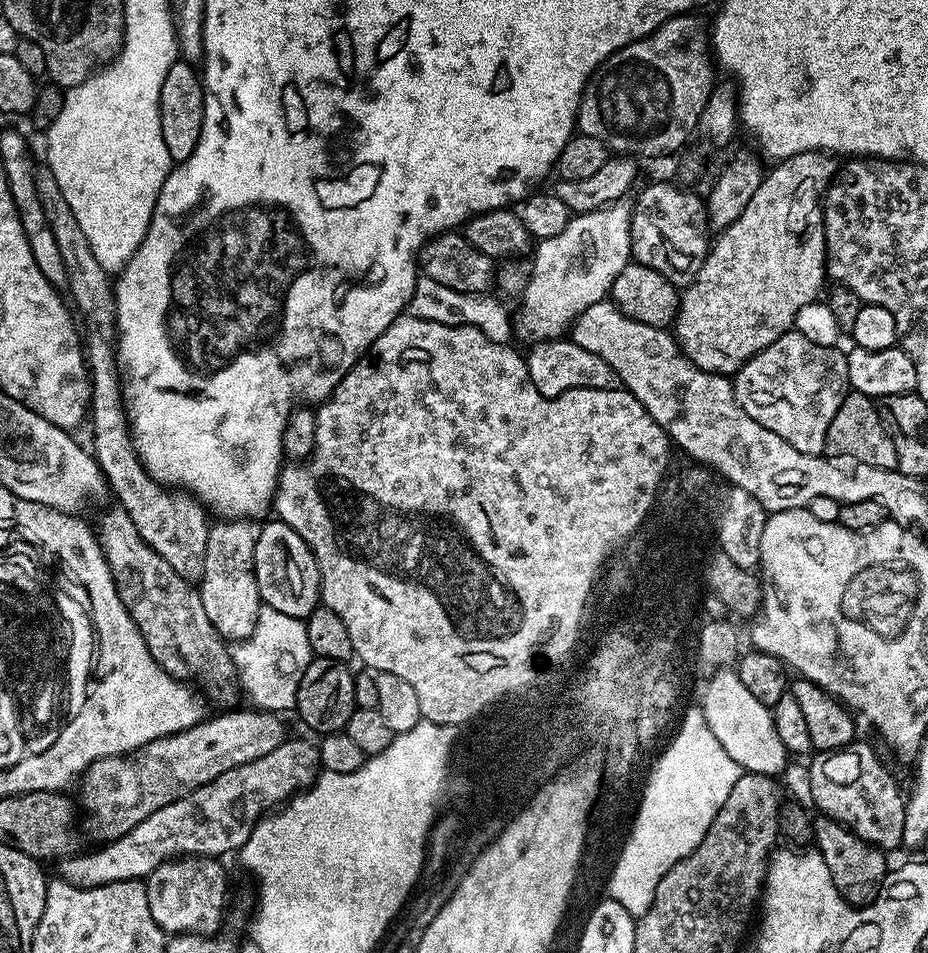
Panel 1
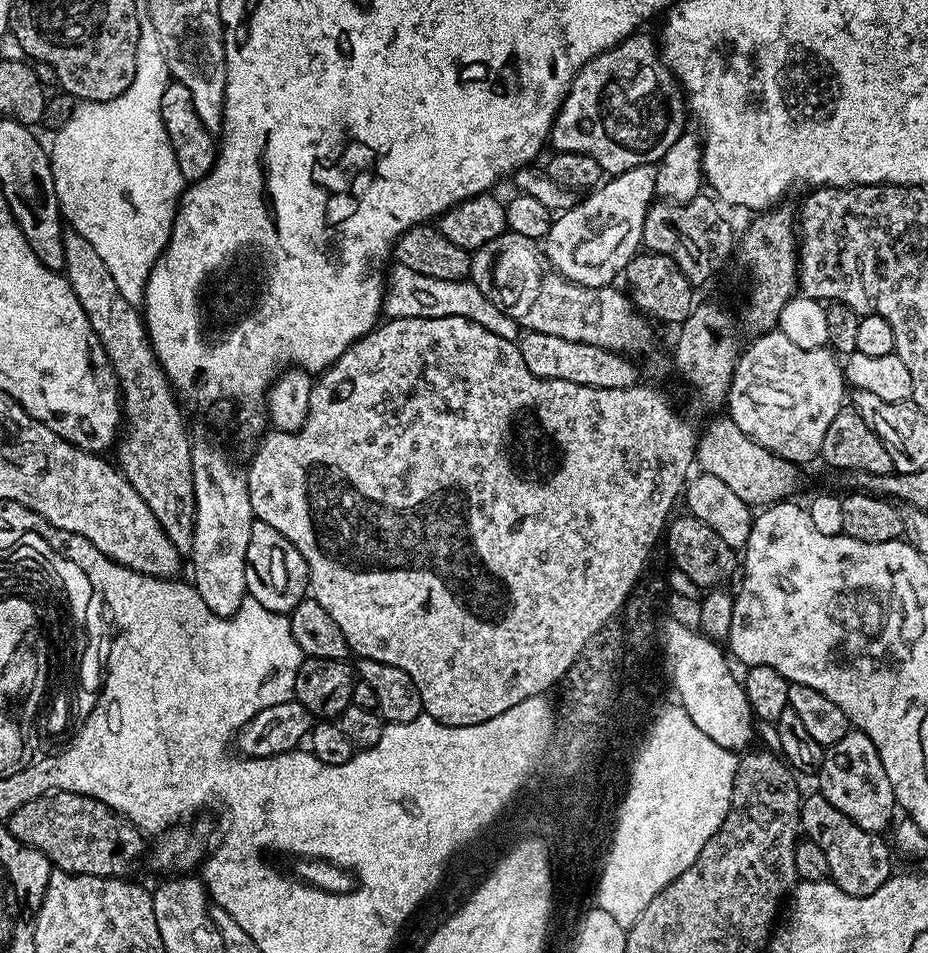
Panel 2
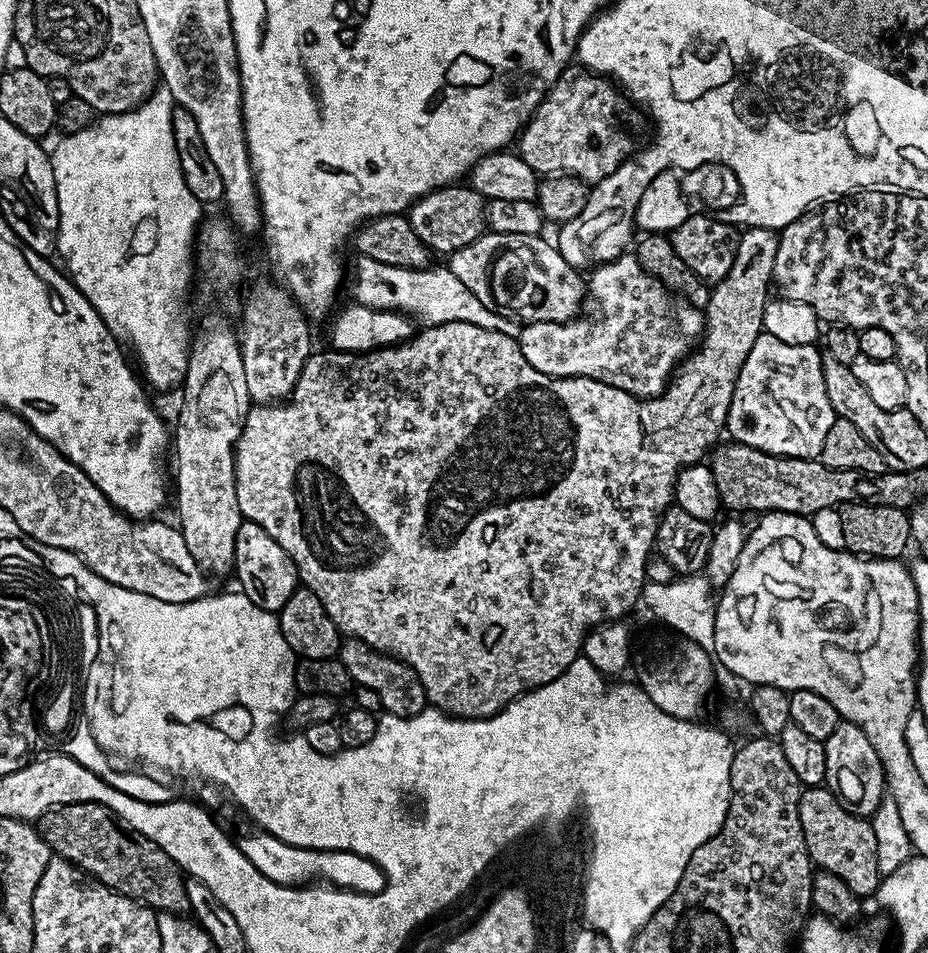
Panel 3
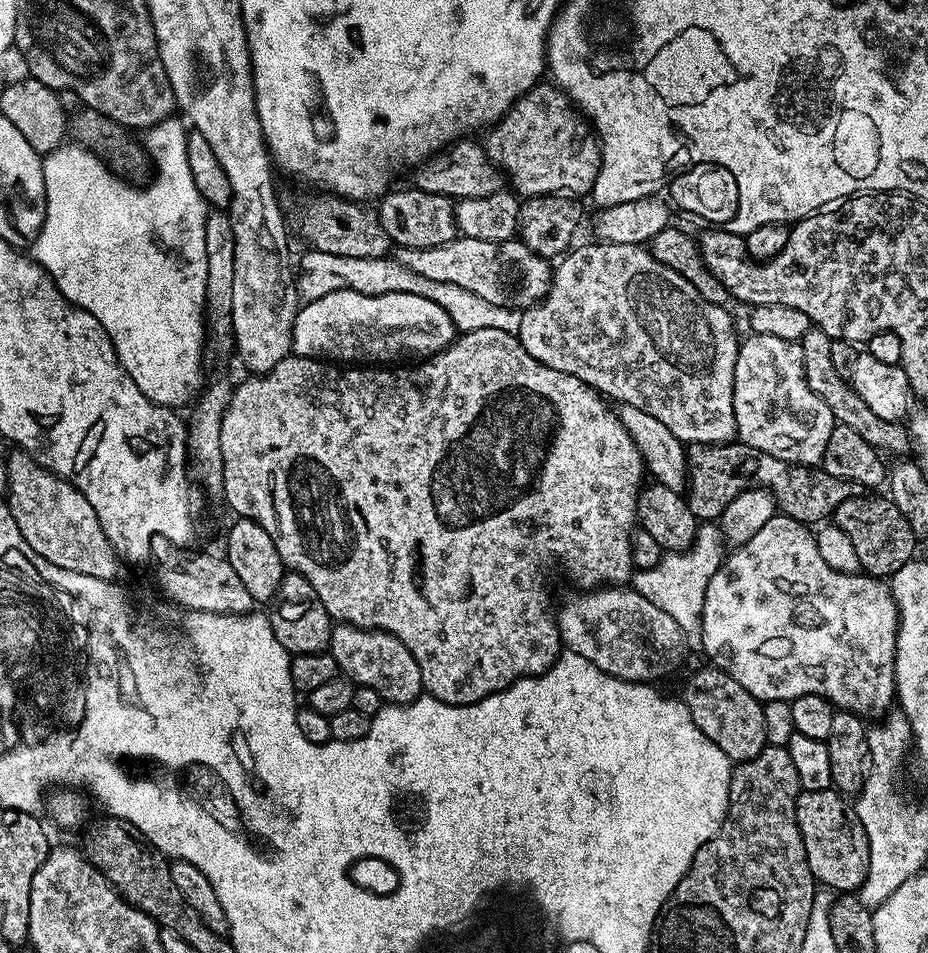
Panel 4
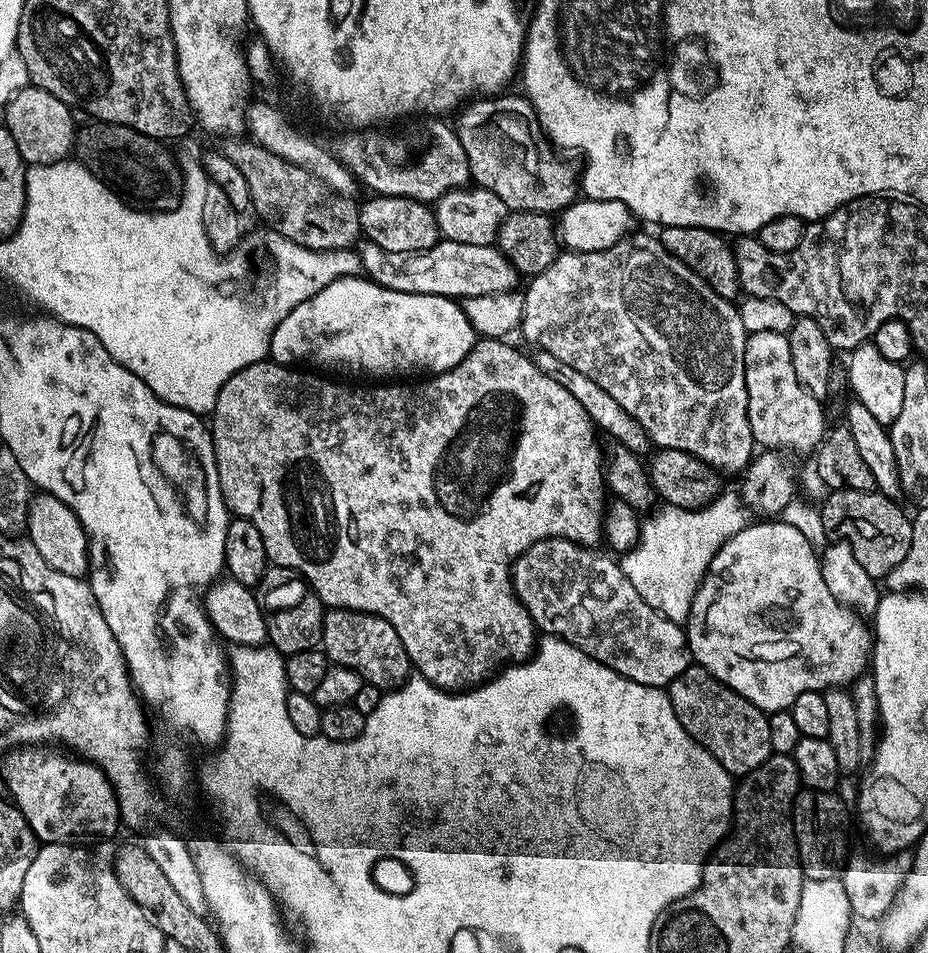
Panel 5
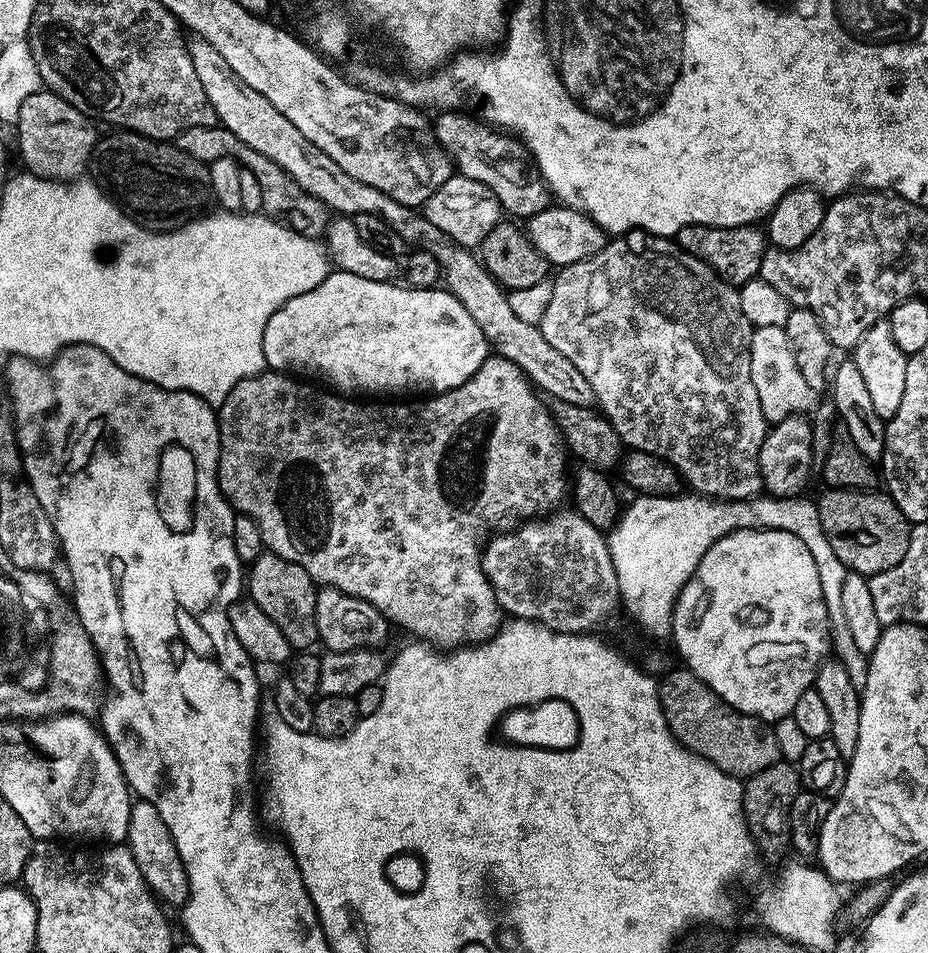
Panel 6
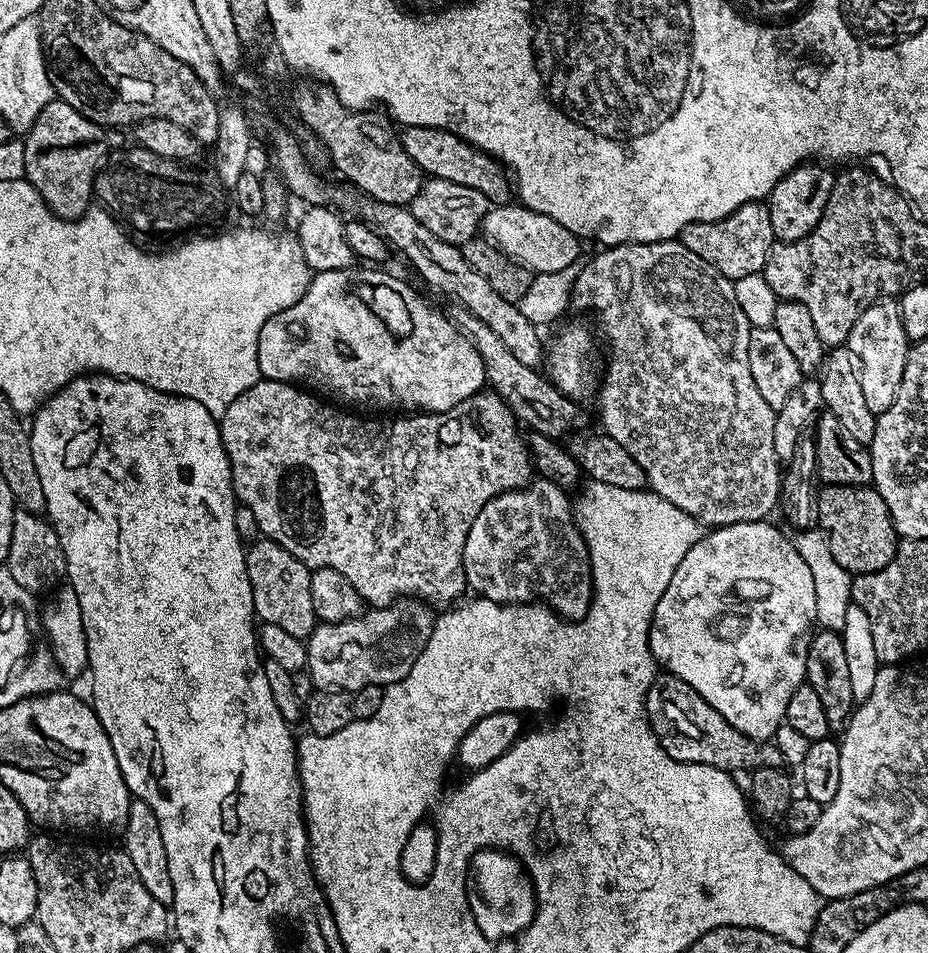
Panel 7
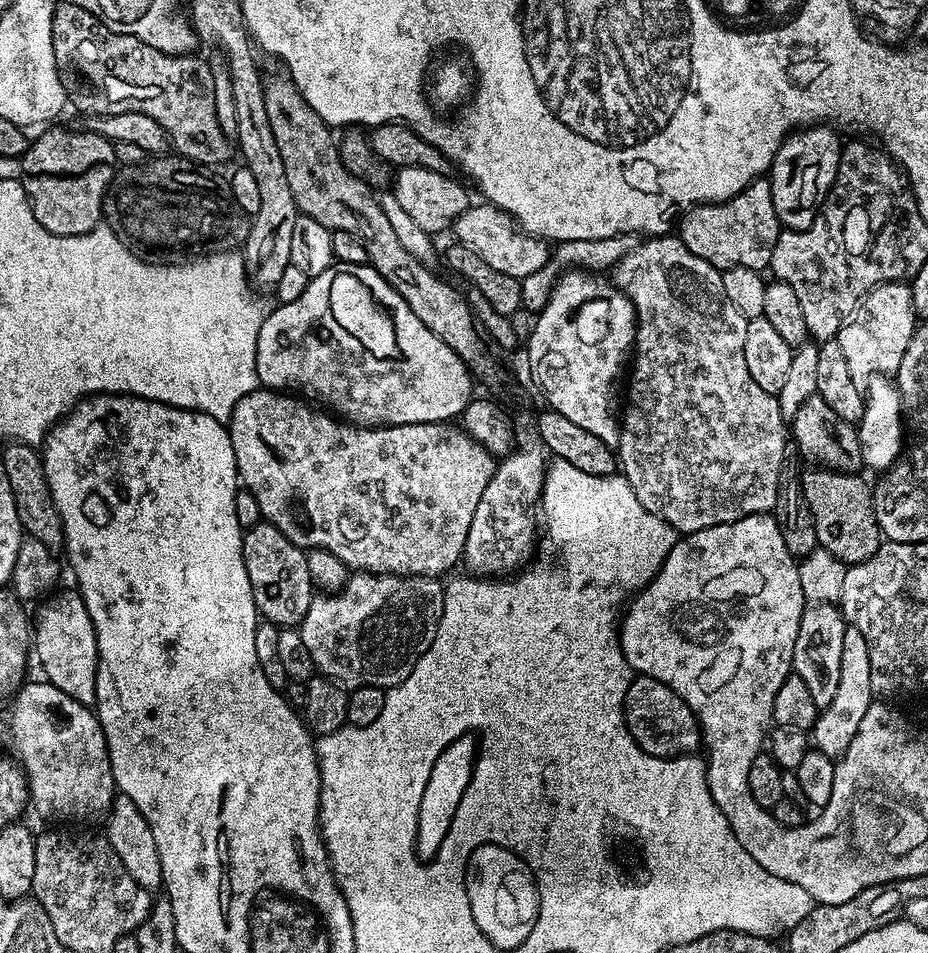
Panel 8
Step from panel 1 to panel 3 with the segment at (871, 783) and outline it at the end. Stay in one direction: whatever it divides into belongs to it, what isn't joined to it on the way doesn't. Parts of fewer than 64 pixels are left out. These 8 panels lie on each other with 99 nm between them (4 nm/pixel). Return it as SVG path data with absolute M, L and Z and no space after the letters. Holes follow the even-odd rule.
M842 722L836 727L834 734L830 734L830 738L824 741L824 749L828 759L827 787L839 796L840 803L850 814L871 818L886 797L886 777L878 758L878 750L870 746L870 738L866 738L857 724Z

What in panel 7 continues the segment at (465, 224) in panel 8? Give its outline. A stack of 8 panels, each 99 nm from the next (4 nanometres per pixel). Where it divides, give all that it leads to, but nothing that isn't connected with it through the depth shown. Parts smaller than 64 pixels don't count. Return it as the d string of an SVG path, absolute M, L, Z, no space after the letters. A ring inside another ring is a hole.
M519 202L491 207L481 224L483 235L507 256L526 265L533 273L550 273L562 270L579 261L581 239L566 226L556 222L549 215L532 211Z

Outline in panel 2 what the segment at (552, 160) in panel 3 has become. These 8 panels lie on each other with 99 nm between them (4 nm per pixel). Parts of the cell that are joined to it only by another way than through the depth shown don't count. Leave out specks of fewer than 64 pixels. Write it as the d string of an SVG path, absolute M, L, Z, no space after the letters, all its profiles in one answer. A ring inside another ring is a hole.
M644 34L628 36L615 48L584 63L580 73L572 80L562 106L556 112L556 121L552 123L550 144L556 152L586 154L594 158L594 162L598 162L609 177L621 176L626 170L643 164L658 165L670 146L674 146L674 142L678 142L678 138L686 132L683 87L664 63L657 41L640 35Z

